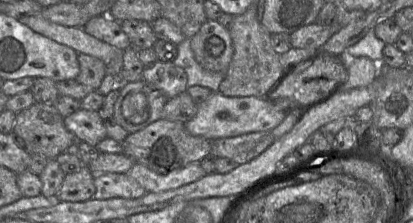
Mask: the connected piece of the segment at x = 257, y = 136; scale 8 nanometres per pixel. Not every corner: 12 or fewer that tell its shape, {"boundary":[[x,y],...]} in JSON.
{"boundary":[[269,131],[211,140],[210,156],[240,165],[274,140]]}

